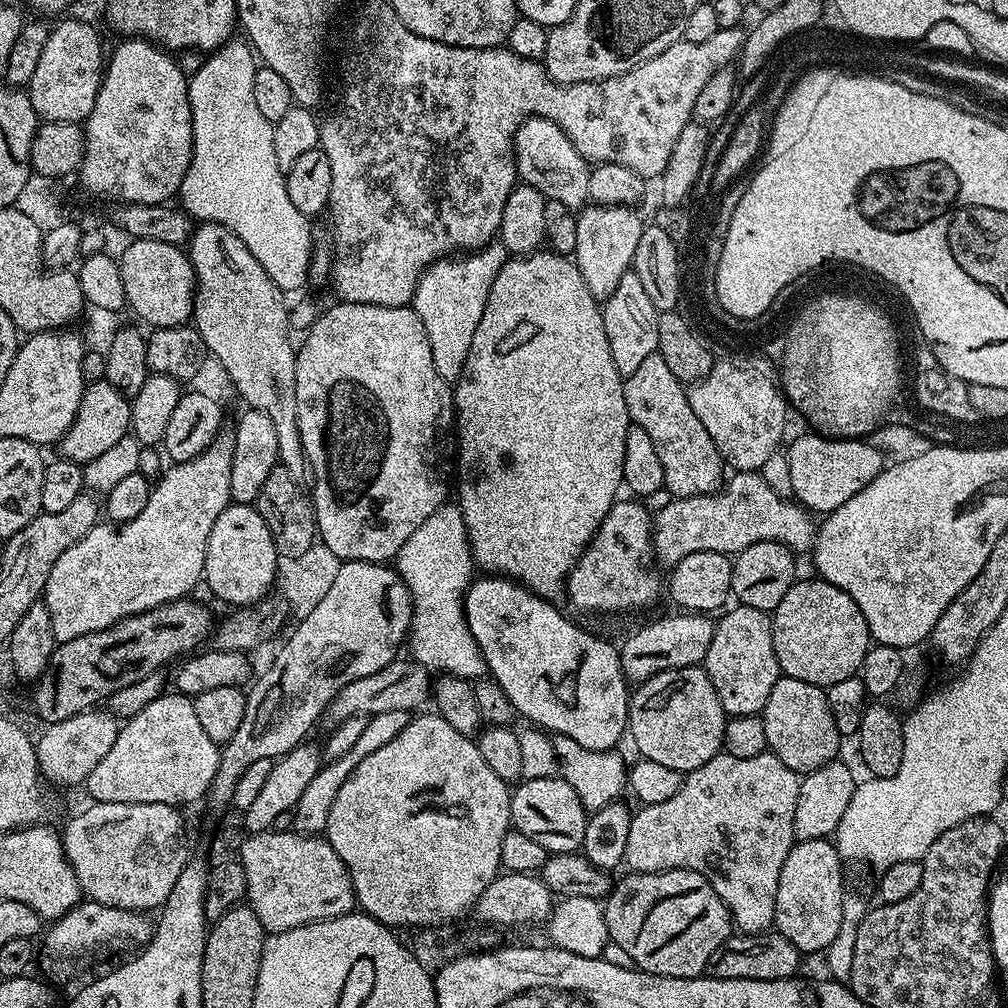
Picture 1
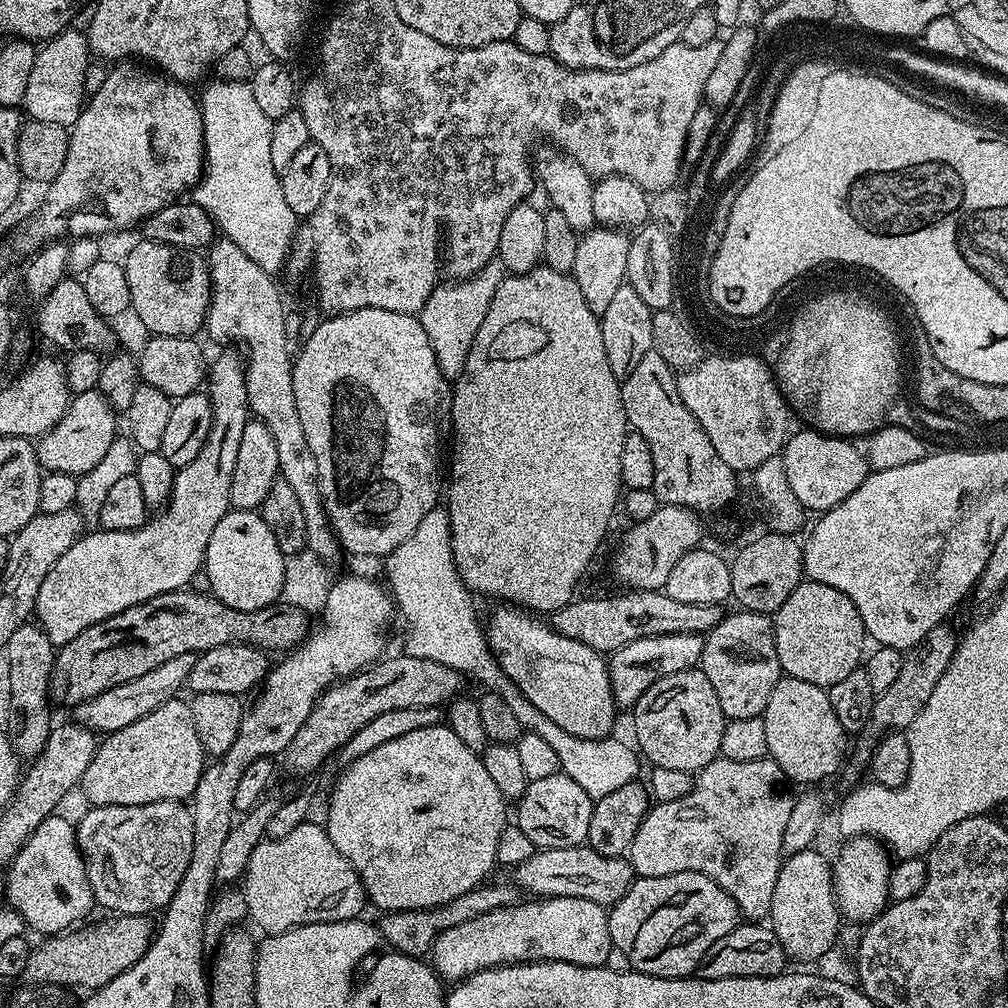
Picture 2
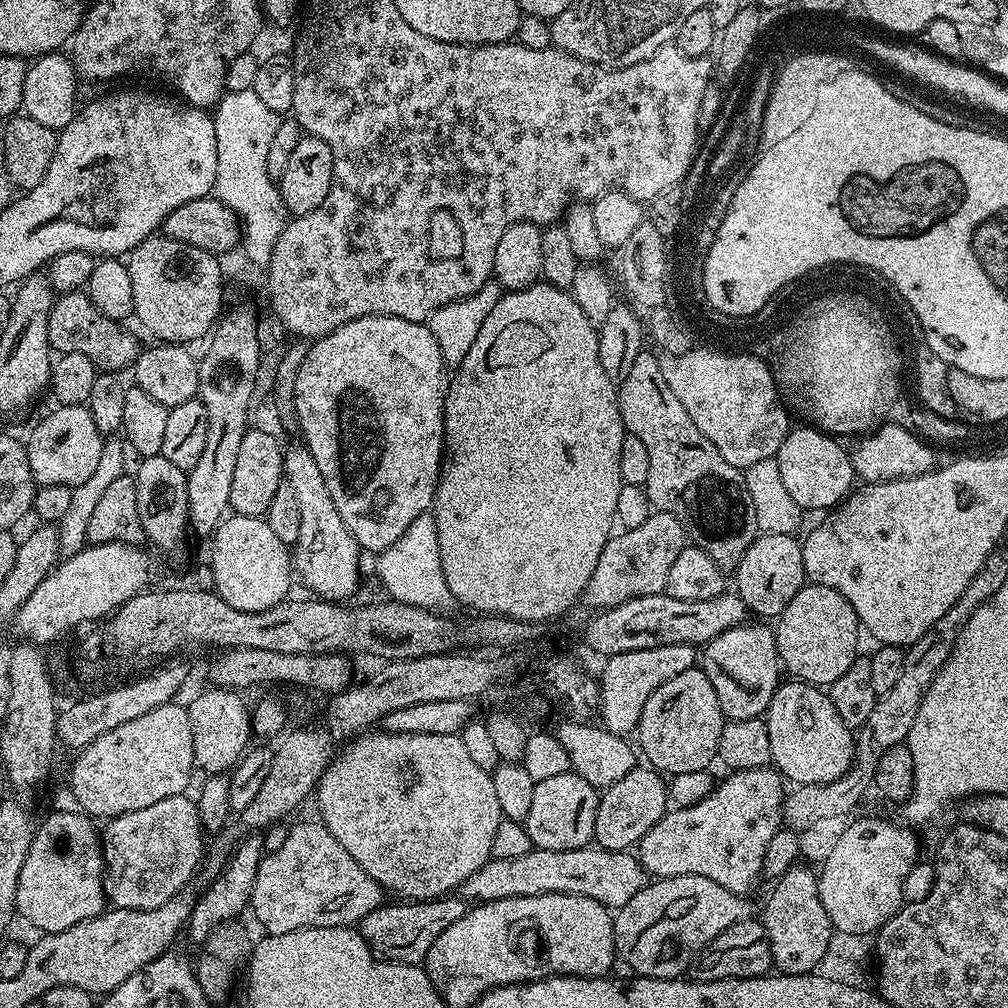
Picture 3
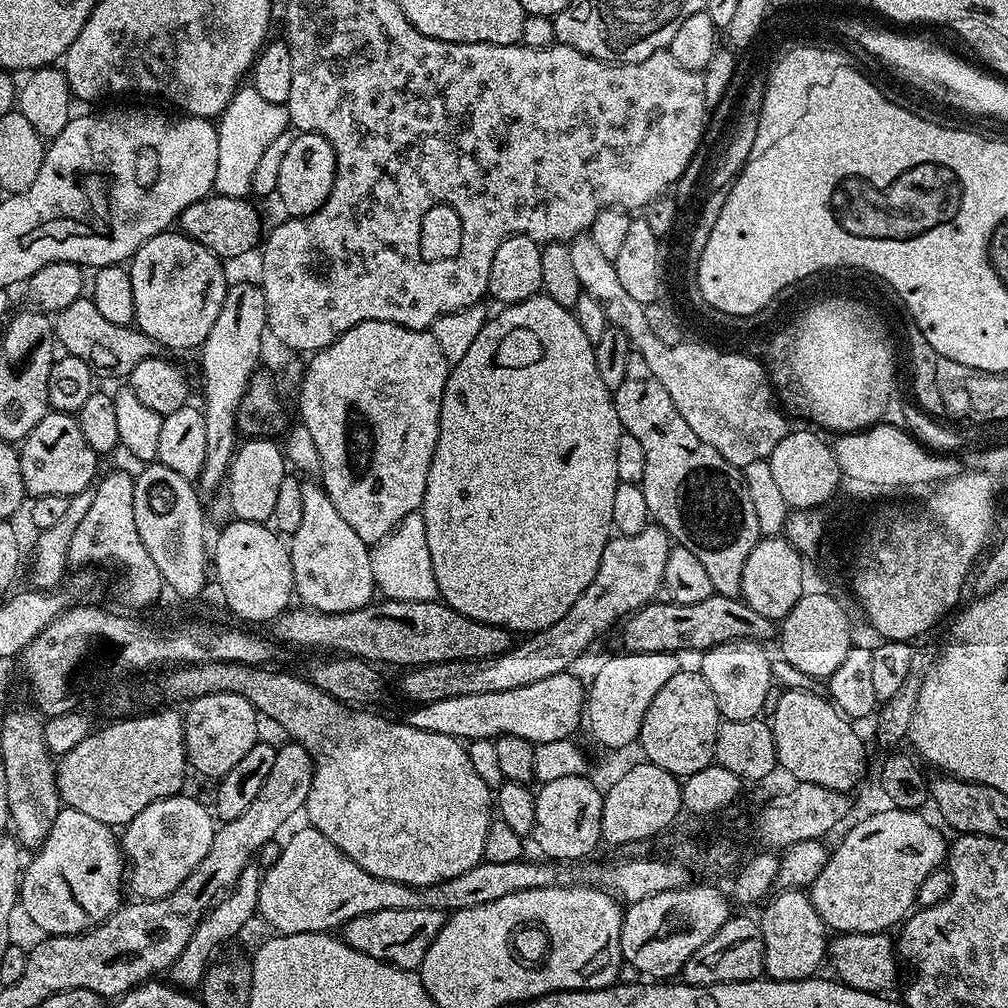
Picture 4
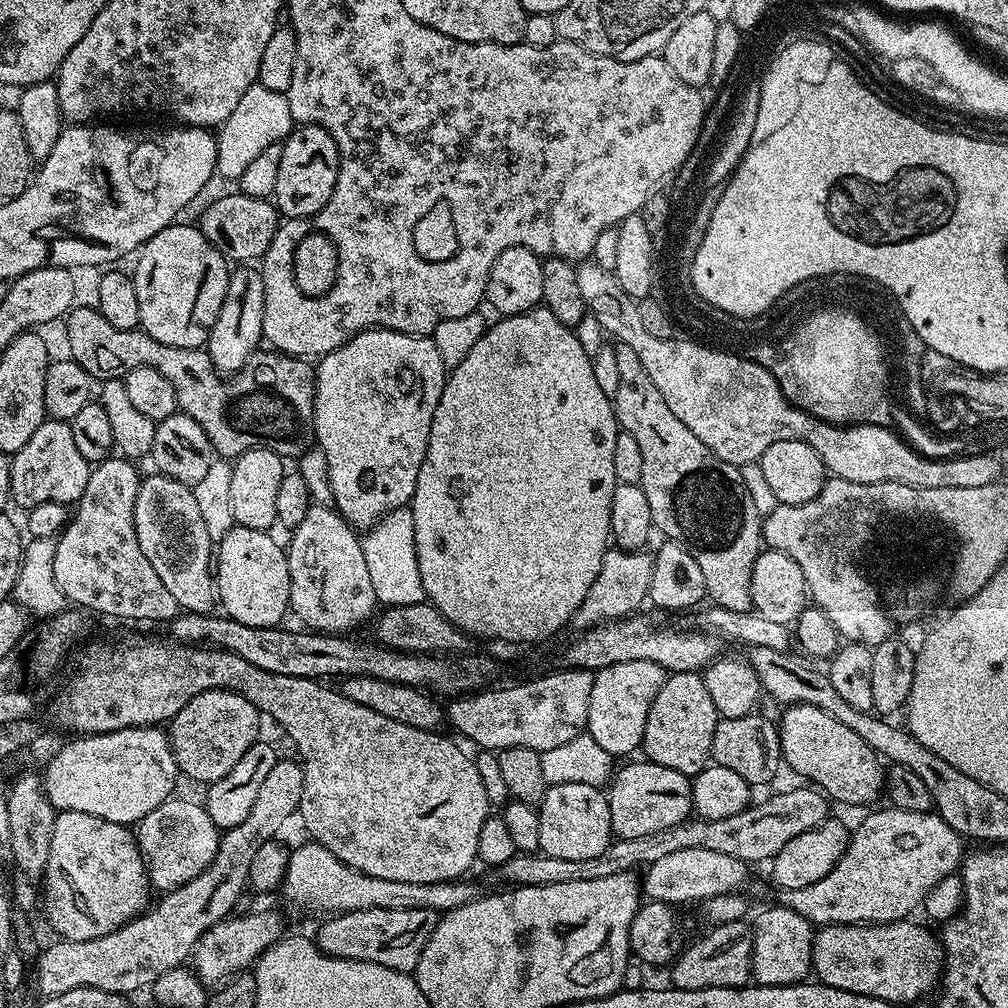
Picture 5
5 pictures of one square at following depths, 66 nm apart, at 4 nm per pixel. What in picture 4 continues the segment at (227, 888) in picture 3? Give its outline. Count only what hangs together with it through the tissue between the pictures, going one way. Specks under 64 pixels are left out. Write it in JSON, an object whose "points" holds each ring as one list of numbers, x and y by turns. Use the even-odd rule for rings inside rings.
{"points":[[256,862,248,863,242,870,242,874,238,874,238,882,234,882,234,886,229,888,212,905,212,909,200,919,194,934,190,934,190,942,186,942,186,950,182,950,182,954,178,954,178,958,169,966,166,973,167,979,175,987,185,990,199,989,204,982,204,972,208,969,209,964,213,963,214,955,212,956,212,951,215,950,216,943,219,940,228,940,231,936,238,935,240,928,246,927,251,922,252,916,254,920,258,912,261,875,260,864]]}

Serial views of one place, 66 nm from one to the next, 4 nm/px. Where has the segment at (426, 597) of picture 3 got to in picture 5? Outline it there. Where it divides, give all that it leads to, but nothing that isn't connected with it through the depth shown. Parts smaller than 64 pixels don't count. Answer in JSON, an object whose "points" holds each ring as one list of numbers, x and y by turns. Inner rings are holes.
{"points":[[411,507,395,508,363,533,360,541,366,558,366,570,374,585,374,594,381,605,423,604,426,597,422,574,418,570,418,554,414,546,414,518]]}

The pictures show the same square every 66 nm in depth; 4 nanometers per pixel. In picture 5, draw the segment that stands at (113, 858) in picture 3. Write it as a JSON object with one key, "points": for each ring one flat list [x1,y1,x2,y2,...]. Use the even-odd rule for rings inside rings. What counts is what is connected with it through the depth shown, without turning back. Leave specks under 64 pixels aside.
{"points":[[169,798,162,802,146,818,135,825,136,845,144,856,144,866,148,873,148,882,157,893,172,892,178,886,190,882,190,878,198,878,210,862,214,862,214,854,218,854,218,842,222,832,210,818,203,803,192,800,176,800]]}

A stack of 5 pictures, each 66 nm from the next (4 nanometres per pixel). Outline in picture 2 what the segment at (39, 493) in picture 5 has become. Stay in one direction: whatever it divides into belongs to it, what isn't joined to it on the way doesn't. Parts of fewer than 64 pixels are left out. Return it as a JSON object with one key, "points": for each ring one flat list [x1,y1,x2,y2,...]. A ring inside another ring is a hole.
{"points":[[96,388,77,392,68,401,68,408,62,418,56,420,53,426,43,436,35,441,36,457,44,472,61,472,80,477,91,470,114,442,118,435,116,429,117,413,112,411,106,398]]}

